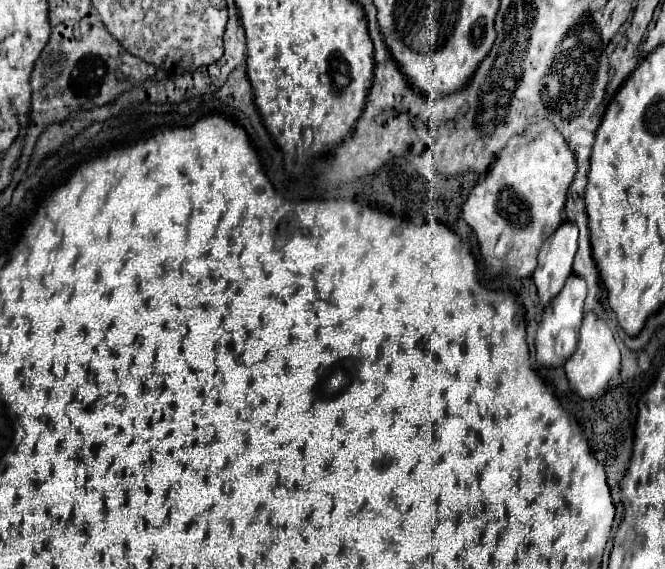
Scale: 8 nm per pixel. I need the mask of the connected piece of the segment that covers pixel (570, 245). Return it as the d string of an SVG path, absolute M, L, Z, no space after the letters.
M572 222L560 224L560 228L544 240L538 250L538 266L532 274L538 288L538 298L542 306L564 288L568 276L572 274L572 260L578 248L578 228Z

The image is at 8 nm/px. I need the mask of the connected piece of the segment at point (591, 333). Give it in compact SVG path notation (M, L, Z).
M594 312L584 316L578 348L572 354L572 358L564 364L564 370L566 370L566 378L568 378L572 392L584 400L594 398L610 382L610 378L620 372L620 348L612 336L612 330Z

